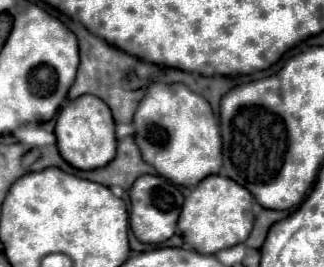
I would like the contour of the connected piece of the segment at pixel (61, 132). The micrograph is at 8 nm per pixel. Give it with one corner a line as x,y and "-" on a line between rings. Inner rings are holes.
91,94
79,96
71,100
67,106
63,106
57,114
55,124
55,136
57,136
57,148
61,156
79,170
95,170
107,166
115,158
115,120
111,116
109,106

